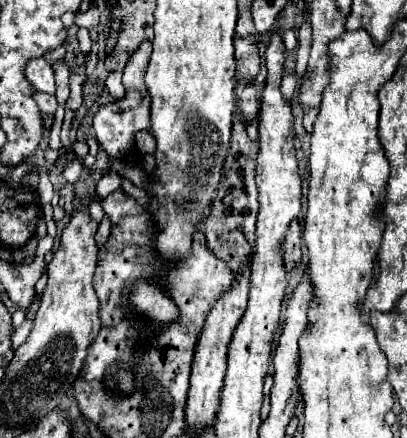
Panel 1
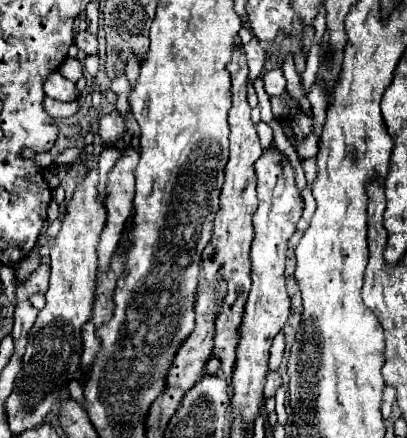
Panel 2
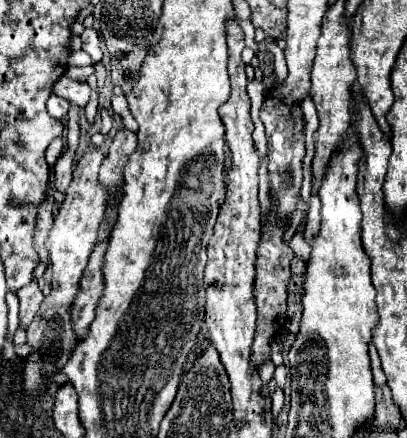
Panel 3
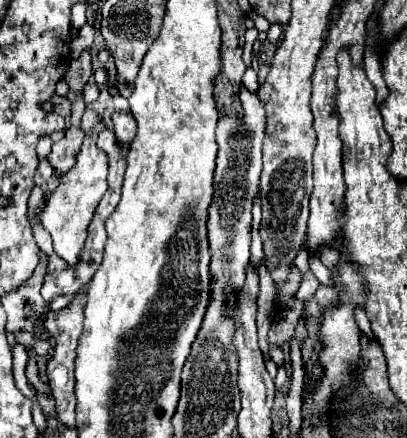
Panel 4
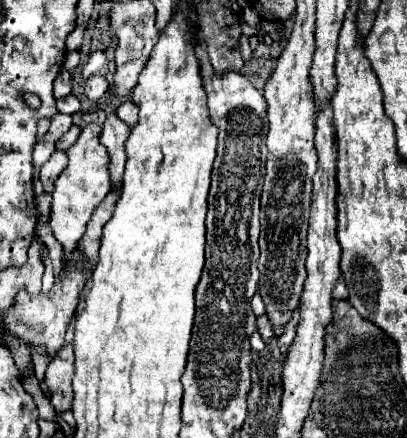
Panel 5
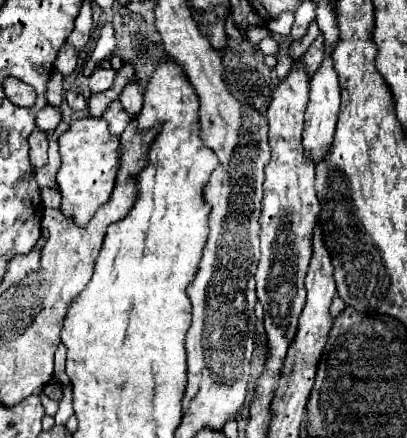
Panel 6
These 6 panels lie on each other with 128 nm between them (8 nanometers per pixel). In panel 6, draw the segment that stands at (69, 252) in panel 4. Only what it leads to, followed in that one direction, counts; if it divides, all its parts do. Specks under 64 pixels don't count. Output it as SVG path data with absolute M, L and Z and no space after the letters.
M80 118L70 124L70 130L58 138L62 166L56 182L62 192L60 210L70 216L76 226L86 226L94 212L110 198L116 172L118 172L118 148L120 140L108 134L108 124L102 118Z

